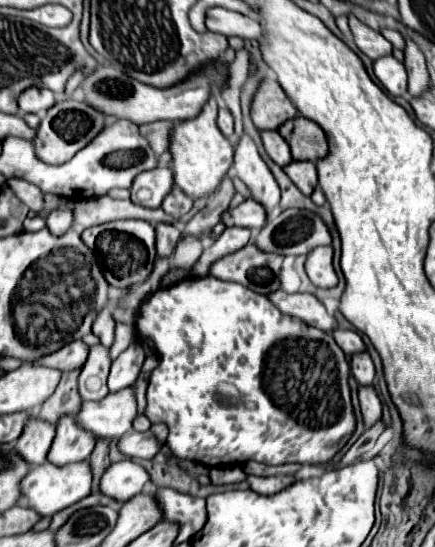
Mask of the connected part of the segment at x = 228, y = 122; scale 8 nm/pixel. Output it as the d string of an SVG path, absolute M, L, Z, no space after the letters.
M220 108L218 110L218 128L222 130L224 136L228 136L228 138L232 136L232 132L234 132L234 118L232 118L228 108Z

